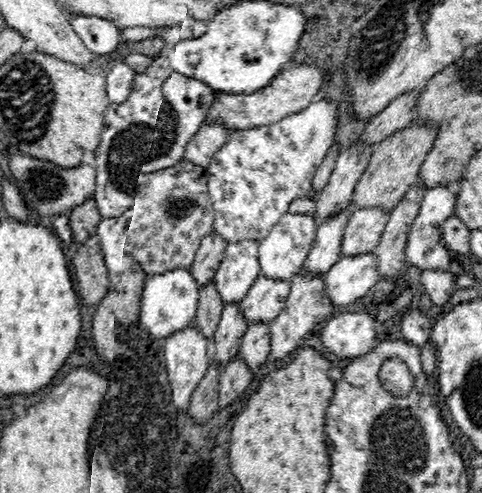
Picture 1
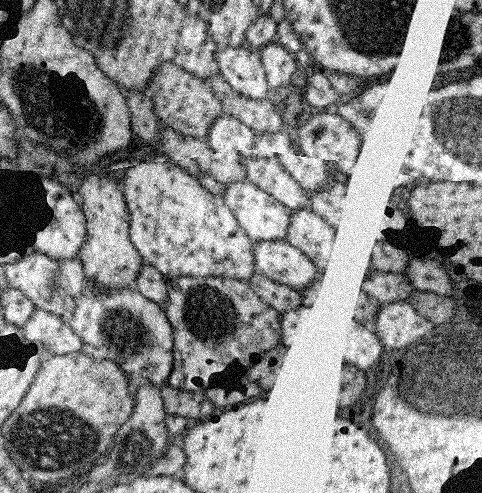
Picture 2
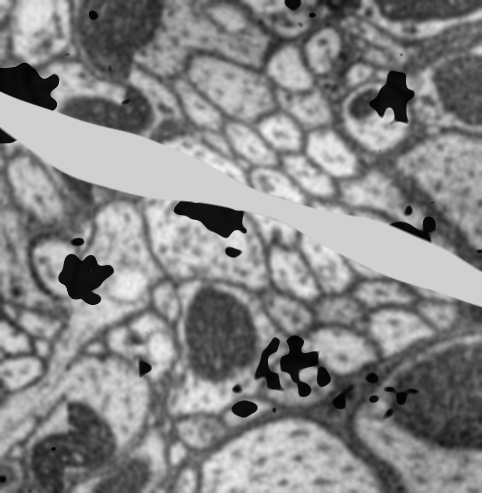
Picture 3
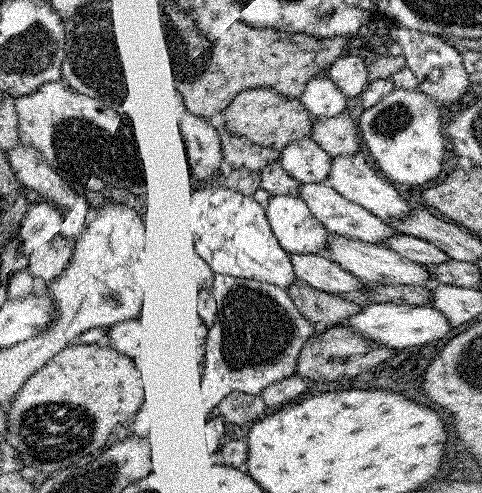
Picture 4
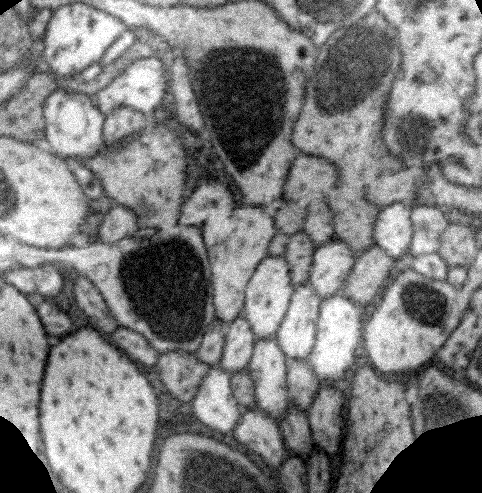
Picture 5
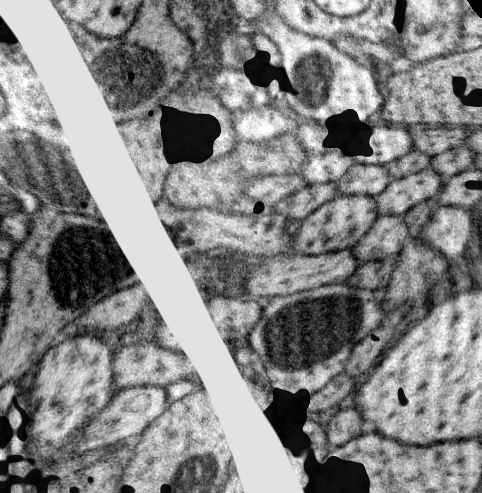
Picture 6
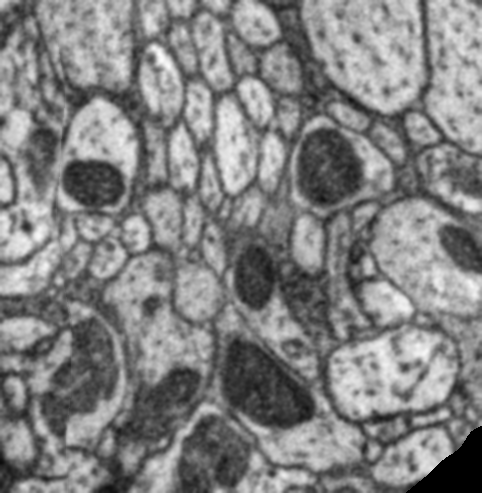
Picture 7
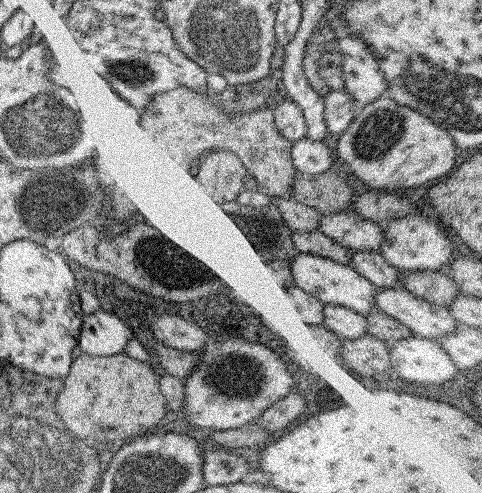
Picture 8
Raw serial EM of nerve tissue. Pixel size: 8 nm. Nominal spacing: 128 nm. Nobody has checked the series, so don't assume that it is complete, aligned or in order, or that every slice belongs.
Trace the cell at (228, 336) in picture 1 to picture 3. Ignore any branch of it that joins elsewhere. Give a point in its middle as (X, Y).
(373, 294)

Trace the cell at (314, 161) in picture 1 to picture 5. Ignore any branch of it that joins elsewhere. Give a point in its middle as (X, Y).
(237, 235)

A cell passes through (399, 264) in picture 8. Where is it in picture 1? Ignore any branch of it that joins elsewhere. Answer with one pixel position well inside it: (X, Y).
(350, 276)

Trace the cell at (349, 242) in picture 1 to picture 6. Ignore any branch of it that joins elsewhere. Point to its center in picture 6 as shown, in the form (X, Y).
(334, 166)

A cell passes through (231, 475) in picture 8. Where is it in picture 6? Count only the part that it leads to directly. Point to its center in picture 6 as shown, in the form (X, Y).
(344, 426)

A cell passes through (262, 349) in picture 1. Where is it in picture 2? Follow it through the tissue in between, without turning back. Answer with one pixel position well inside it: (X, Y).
(385, 257)

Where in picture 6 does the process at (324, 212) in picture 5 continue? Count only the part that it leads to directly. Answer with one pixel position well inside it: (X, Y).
(273, 190)

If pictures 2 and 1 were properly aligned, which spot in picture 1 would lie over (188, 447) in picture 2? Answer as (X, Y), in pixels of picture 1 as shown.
(34, 242)

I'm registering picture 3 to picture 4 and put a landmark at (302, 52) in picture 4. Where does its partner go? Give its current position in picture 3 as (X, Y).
(259, 40)

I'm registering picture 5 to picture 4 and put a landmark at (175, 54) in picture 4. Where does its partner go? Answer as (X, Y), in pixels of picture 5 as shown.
(374, 80)

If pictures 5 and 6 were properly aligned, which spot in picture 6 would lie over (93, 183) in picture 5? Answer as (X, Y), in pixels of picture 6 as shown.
(177, 390)

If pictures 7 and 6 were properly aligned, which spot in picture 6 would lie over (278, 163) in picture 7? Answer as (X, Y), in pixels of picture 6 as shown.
(333, 279)

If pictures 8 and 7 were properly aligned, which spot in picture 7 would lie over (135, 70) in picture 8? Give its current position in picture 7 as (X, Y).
(164, 420)

